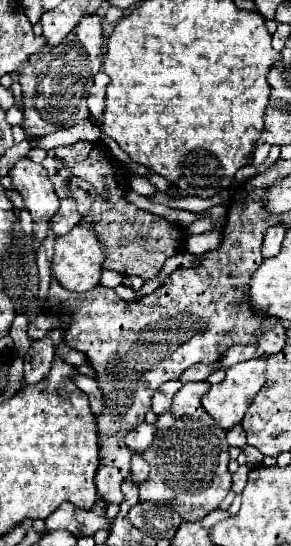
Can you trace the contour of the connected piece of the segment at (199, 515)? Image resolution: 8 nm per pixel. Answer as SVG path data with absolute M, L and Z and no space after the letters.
M203 381L185 383L175 393L171 409L163 415L157 415L155 439L151 447L143 453L143 459L149 463L151 471L149 471L147 481L139 487L139 499L141 501L163 501L171 505L183 517L183 521L201 521L207 513L217 509L219 503L225 499L225 495L231 491L231 473L227 471L229 445L225 439L225 431L201 407L201 395L207 393L207 389L209 385Z

